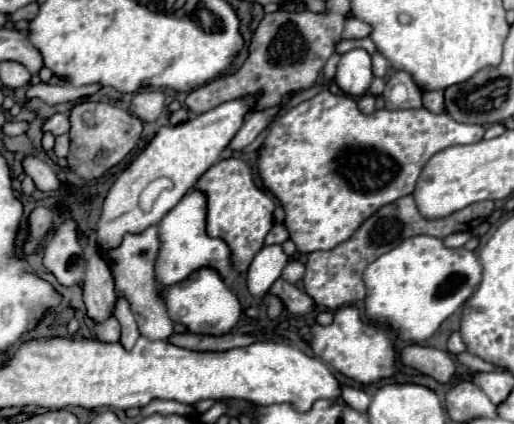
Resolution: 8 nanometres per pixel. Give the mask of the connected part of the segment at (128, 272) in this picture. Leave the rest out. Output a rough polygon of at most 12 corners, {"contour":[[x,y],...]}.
{"contour":[[158,227],[104,253],[144,337],[168,339],[154,261]]}

